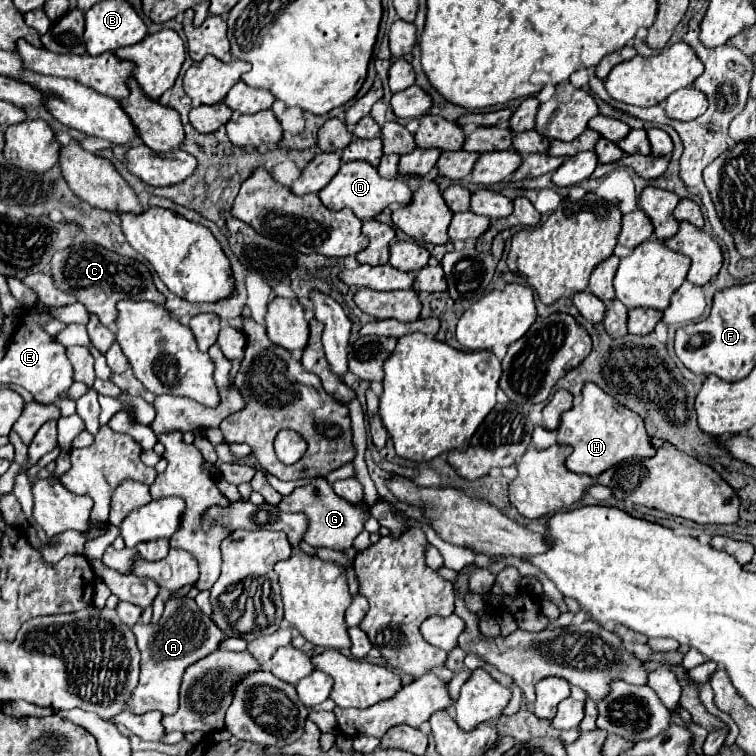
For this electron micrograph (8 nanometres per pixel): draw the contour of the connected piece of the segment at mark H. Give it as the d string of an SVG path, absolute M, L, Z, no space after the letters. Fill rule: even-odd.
M591 382L583 386L583 402L563 412L561 426L557 428L557 442L569 444L573 448L565 460L567 468L591 478L631 456L655 456L655 448L651 446L651 440L645 432L643 418L635 416L635 412L629 408L623 408L613 396L607 396L607 392Z

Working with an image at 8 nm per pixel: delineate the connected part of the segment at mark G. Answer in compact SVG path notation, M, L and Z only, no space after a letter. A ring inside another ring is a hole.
M313 478L311 484L295 488L287 498L279 504L281 512L303 512L309 520L307 532L303 534L303 540L309 546L327 546L333 550L345 550L353 544L355 536L365 528L365 520L369 518L369 510L359 508L345 498L337 496L331 484L325 478Z

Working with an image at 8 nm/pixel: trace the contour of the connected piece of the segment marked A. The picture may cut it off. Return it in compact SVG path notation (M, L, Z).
M175 594L165 600L165 612L157 626L137 622L131 630L137 636L137 646L141 650L141 678L129 700L129 710L135 714L149 710L175 714L179 710L179 684L185 668L211 654L223 640L223 632L199 610L195 600L187 596L177 598Z

